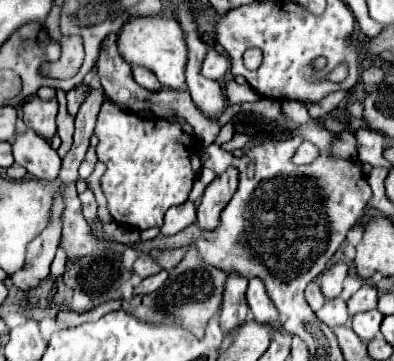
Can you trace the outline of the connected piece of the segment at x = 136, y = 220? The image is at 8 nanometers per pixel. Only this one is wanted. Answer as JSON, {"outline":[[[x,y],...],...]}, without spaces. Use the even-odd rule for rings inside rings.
{"outline":[[[103,102],[97,126],[95,126],[95,136],[99,138],[97,144],[97,158],[107,164],[107,170],[101,178],[101,190],[107,198],[109,204],[109,214],[113,216],[115,222],[119,224],[129,224],[137,230],[153,228],[153,226],[163,226],[163,216],[171,206],[179,206],[187,200],[195,174],[201,170],[201,160],[193,146],[189,142],[199,142],[197,138],[185,134],[177,122],[167,122],[157,116],[137,116],[131,112],[125,112],[121,106],[115,106],[113,102]]]}

